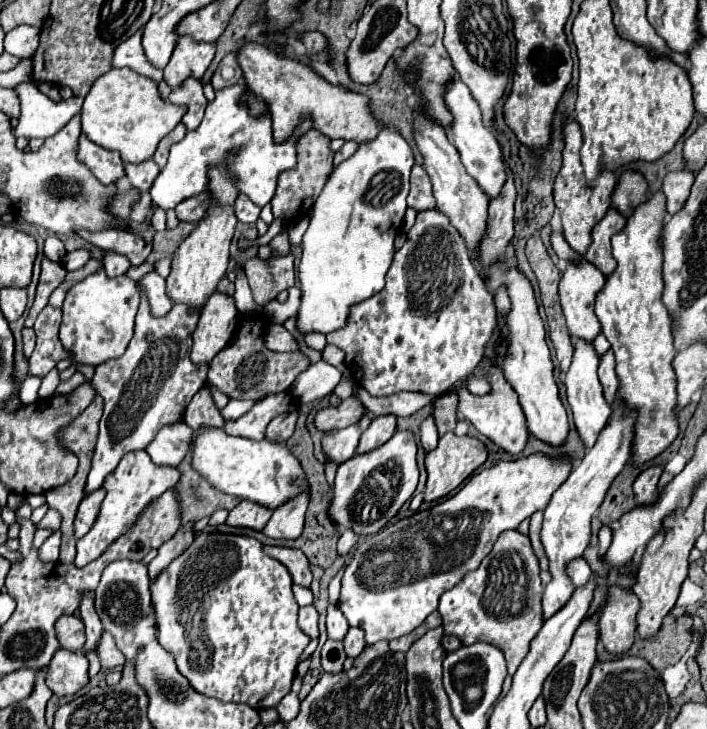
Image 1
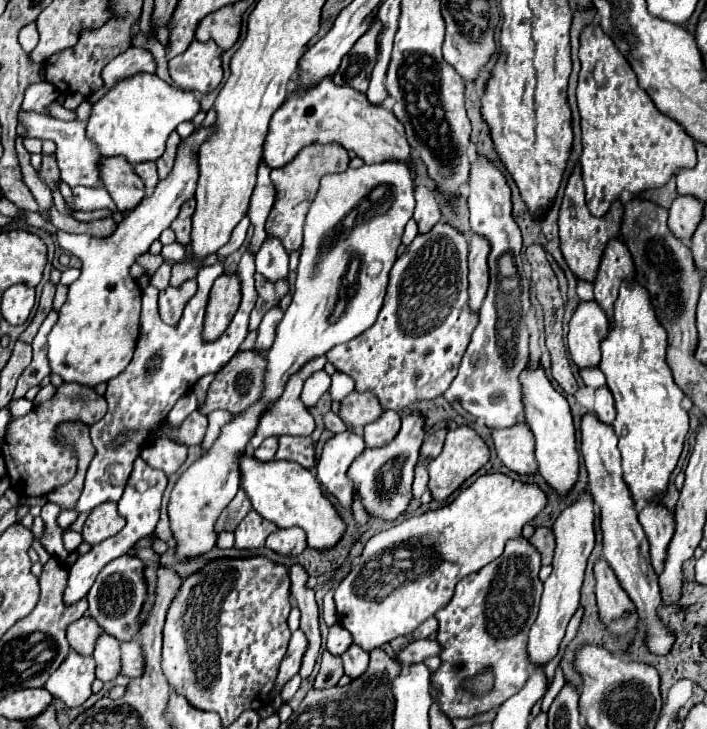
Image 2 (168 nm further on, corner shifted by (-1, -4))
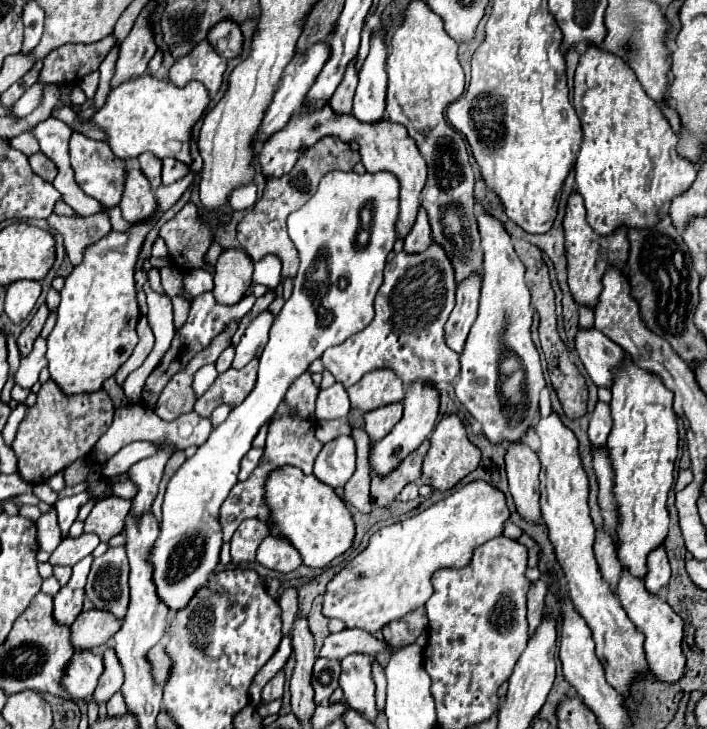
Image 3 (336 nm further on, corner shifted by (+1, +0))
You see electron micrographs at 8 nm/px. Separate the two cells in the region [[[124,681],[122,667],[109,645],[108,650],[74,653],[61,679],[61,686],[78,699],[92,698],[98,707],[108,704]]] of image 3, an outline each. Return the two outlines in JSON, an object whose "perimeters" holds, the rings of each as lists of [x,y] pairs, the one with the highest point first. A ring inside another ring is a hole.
{"perimeters":[[[[109,645],[108,650],[102,652],[105,671],[101,675],[97,686],[92,694],[92,700],[98,707],[101,704],[108,704],[116,692],[120,691],[124,675],[122,667],[114,652],[114,647]]],[[[95,650],[74,653],[61,679],[61,686],[78,699],[91,698],[104,671],[102,653]]]]}

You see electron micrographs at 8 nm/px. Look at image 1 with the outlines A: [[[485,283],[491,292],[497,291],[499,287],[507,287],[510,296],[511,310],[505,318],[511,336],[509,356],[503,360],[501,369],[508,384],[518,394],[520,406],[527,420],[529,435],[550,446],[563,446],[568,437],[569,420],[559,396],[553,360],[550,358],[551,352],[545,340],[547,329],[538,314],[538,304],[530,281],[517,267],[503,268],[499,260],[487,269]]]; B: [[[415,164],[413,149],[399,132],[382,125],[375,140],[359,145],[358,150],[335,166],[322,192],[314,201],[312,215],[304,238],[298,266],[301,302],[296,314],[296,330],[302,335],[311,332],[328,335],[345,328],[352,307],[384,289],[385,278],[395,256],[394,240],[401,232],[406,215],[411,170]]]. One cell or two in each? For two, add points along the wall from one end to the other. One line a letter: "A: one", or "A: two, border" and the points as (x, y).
A: one
B: one

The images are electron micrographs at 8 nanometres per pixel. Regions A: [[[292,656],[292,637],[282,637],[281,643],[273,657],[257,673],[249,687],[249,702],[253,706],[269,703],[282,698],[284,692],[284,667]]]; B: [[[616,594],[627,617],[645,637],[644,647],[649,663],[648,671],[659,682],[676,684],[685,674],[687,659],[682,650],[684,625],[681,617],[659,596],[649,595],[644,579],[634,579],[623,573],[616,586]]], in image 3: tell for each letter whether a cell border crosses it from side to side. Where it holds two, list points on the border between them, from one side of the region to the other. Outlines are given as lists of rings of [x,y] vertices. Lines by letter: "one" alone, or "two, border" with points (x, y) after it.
A: two, border (283, 669), (262, 688), (260, 691), (260, 702)
B: one

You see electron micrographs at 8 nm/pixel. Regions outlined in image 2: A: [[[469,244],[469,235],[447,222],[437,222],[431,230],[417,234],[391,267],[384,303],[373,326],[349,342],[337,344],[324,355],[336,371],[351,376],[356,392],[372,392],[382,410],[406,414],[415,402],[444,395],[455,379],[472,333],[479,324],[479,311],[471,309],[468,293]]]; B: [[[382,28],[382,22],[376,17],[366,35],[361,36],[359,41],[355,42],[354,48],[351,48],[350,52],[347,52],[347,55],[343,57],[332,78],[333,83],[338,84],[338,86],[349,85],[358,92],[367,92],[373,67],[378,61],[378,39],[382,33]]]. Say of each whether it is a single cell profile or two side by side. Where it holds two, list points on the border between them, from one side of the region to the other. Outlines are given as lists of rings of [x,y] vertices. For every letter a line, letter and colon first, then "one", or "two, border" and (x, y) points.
A: one
B: one

